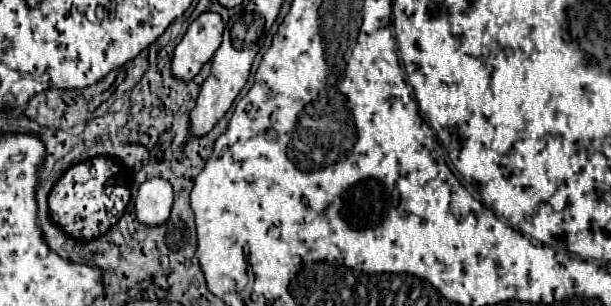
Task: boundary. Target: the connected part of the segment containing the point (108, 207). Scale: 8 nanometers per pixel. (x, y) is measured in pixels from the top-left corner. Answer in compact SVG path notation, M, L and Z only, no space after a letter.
M94 156L94 160L84 160L70 166L62 178L54 184L48 204L52 220L76 240L94 240L108 232L122 216L124 208L118 204L130 202L130 182L126 172L114 164L108 156Z

